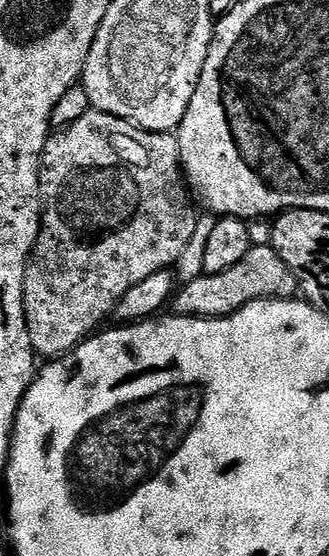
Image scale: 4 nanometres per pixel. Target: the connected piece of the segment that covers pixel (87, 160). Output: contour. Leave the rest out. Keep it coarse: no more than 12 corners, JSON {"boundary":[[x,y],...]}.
{"boundary":[[94,109],[48,135],[25,273],[69,354],[199,215],[178,138]]}

